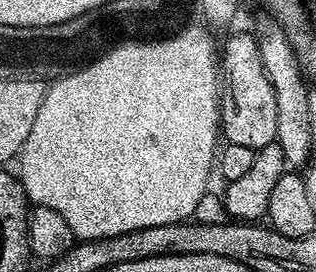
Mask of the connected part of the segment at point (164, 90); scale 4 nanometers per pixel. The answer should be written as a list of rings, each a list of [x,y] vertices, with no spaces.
[[[196,24],[192,25],[189,32],[182,32],[181,35],[181,38],[177,37],[175,41],[169,41],[164,45],[154,45],[152,47],[148,45],[127,45],[126,49],[115,50],[115,54],[112,54],[110,58],[102,59],[99,62],[99,66],[94,65],[89,70],[74,73],[73,76],[58,77],[46,87],[46,94],[44,99],[41,100],[41,106],[37,111],[37,118],[33,121],[33,128],[30,129],[29,136],[17,155],[17,163],[19,162],[17,177],[19,183],[23,185],[23,192],[27,196],[28,203],[34,204],[35,206],[53,208],[53,212],[57,212],[57,216],[61,216],[61,220],[65,220],[65,224],[69,224],[69,228],[75,233],[76,239],[88,242],[89,240],[97,240],[98,238],[121,236],[121,232],[133,232],[137,228],[157,228],[161,224],[186,222],[194,215],[191,213],[202,204],[203,197],[207,194],[207,181],[210,180],[211,174],[213,178],[213,167],[217,162],[217,147],[221,142],[221,66],[217,61],[217,44],[215,48],[215,42],[211,39],[211,35],[213,34],[210,29]]]

